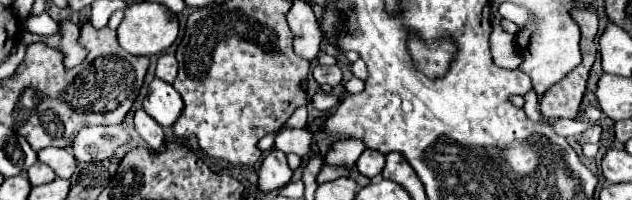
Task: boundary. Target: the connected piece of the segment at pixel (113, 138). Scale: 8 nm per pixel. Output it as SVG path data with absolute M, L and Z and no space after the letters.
M122 125L84 127L72 143L72 153L78 161L84 163L104 161L110 159L118 147L126 145L128 139L130 135L124 131Z

